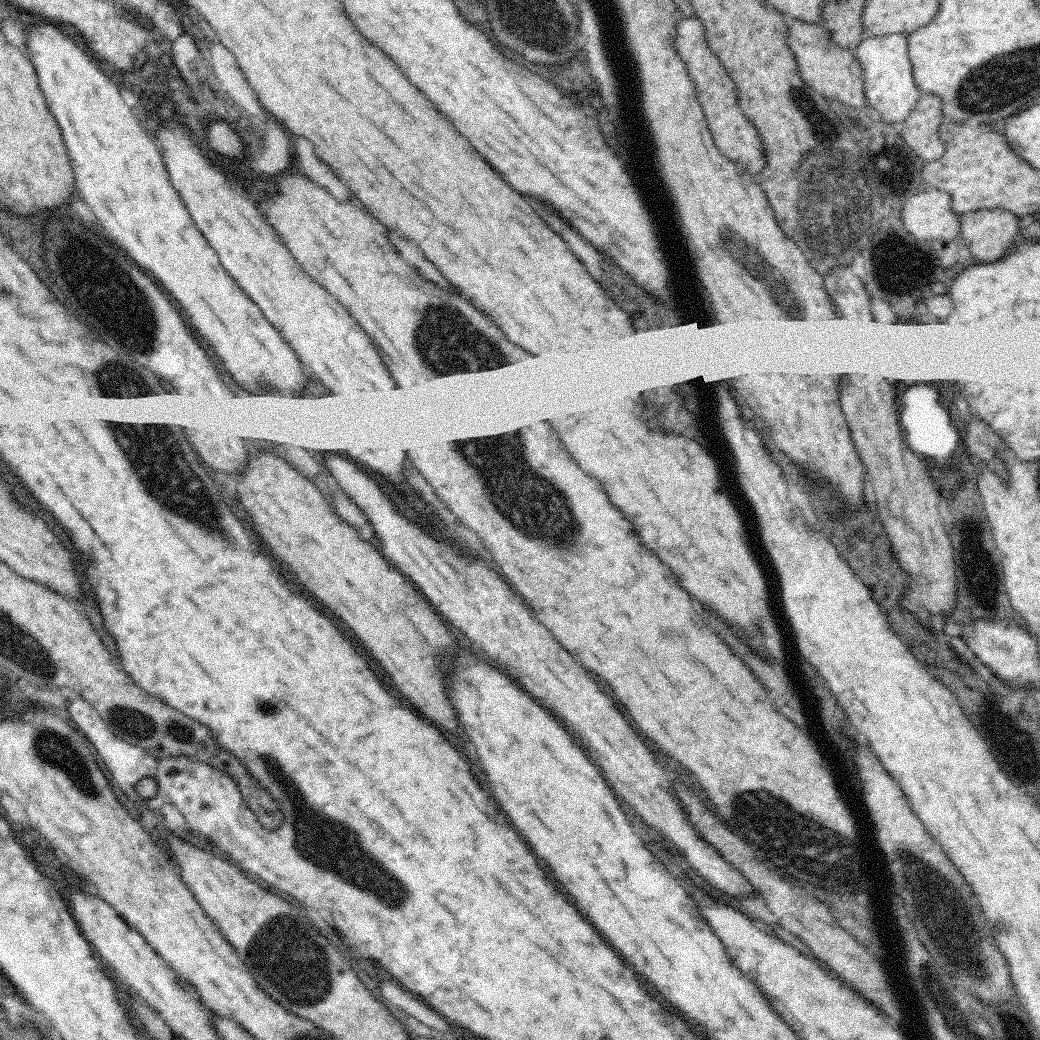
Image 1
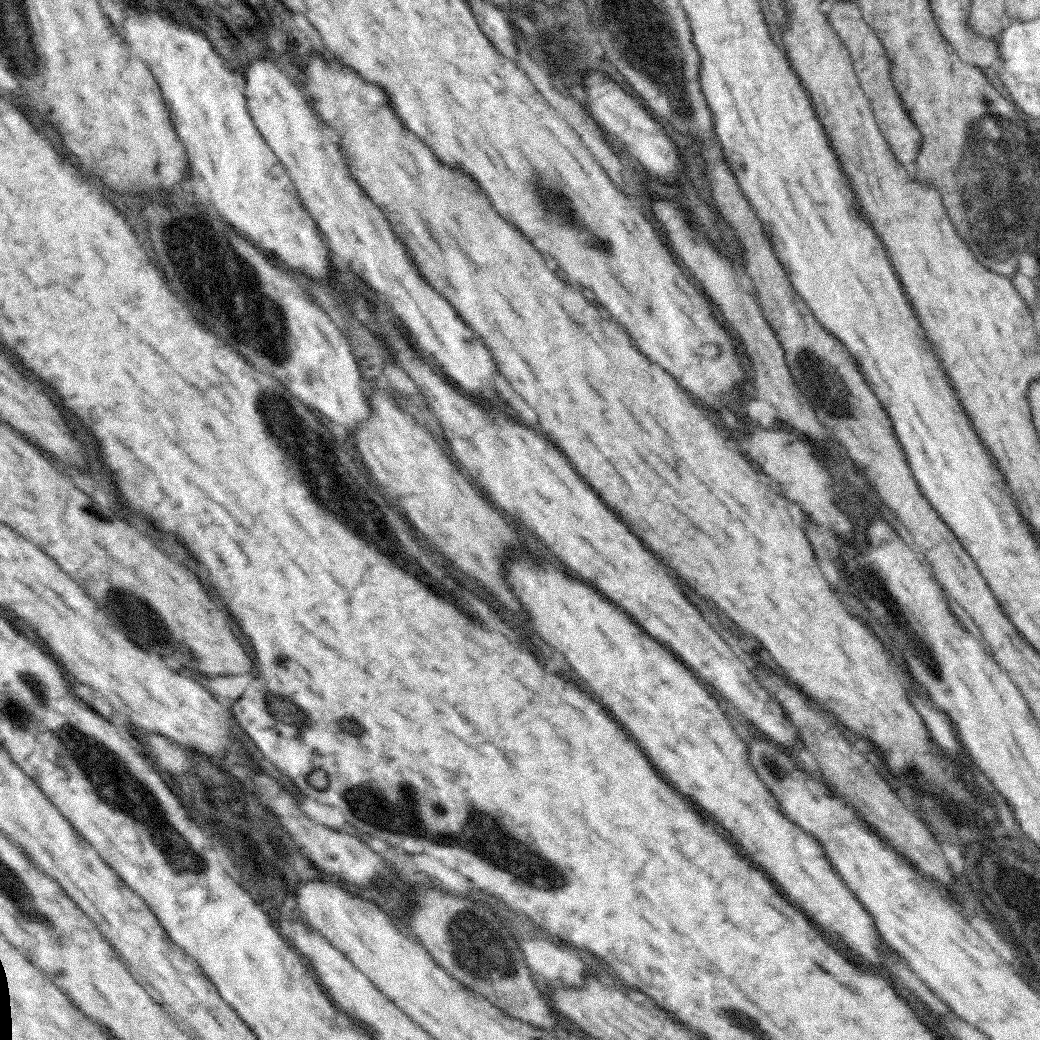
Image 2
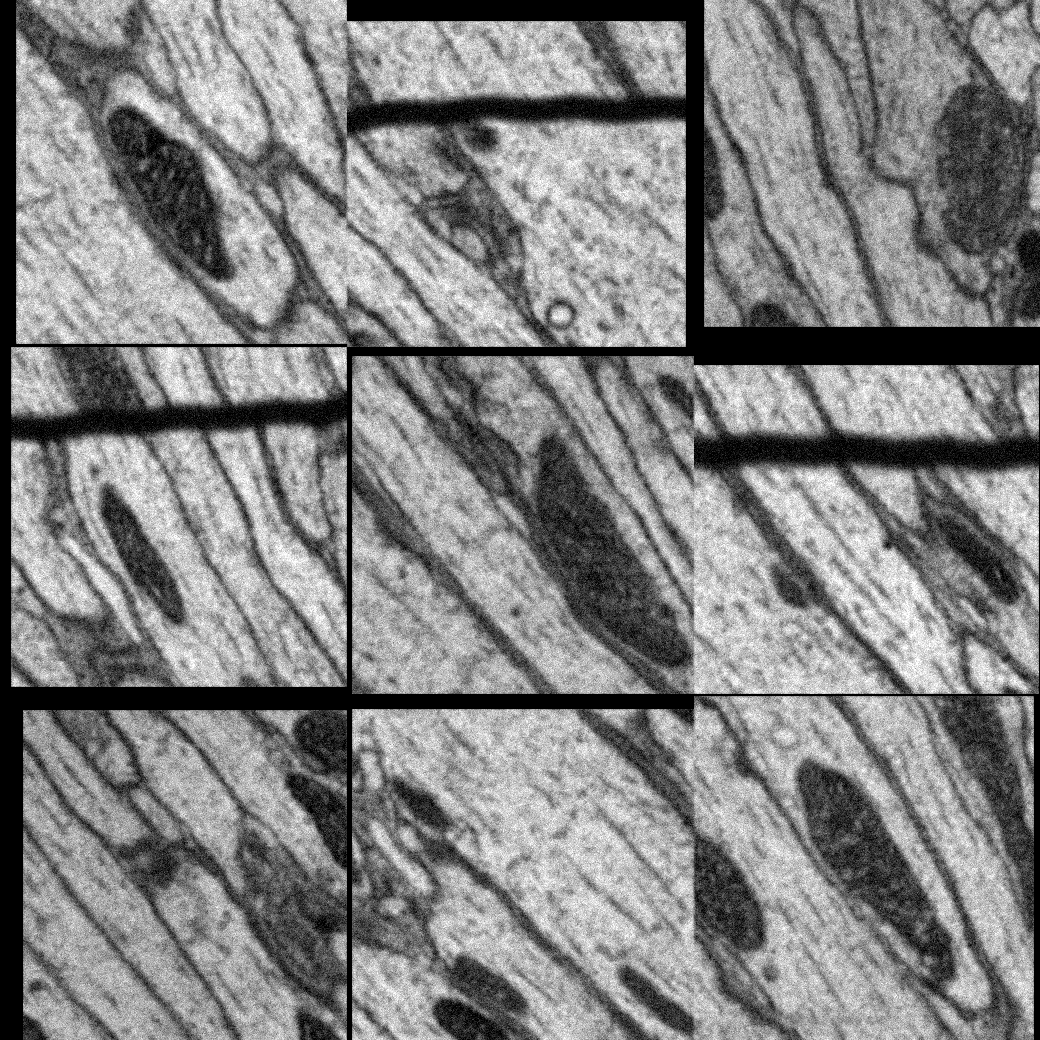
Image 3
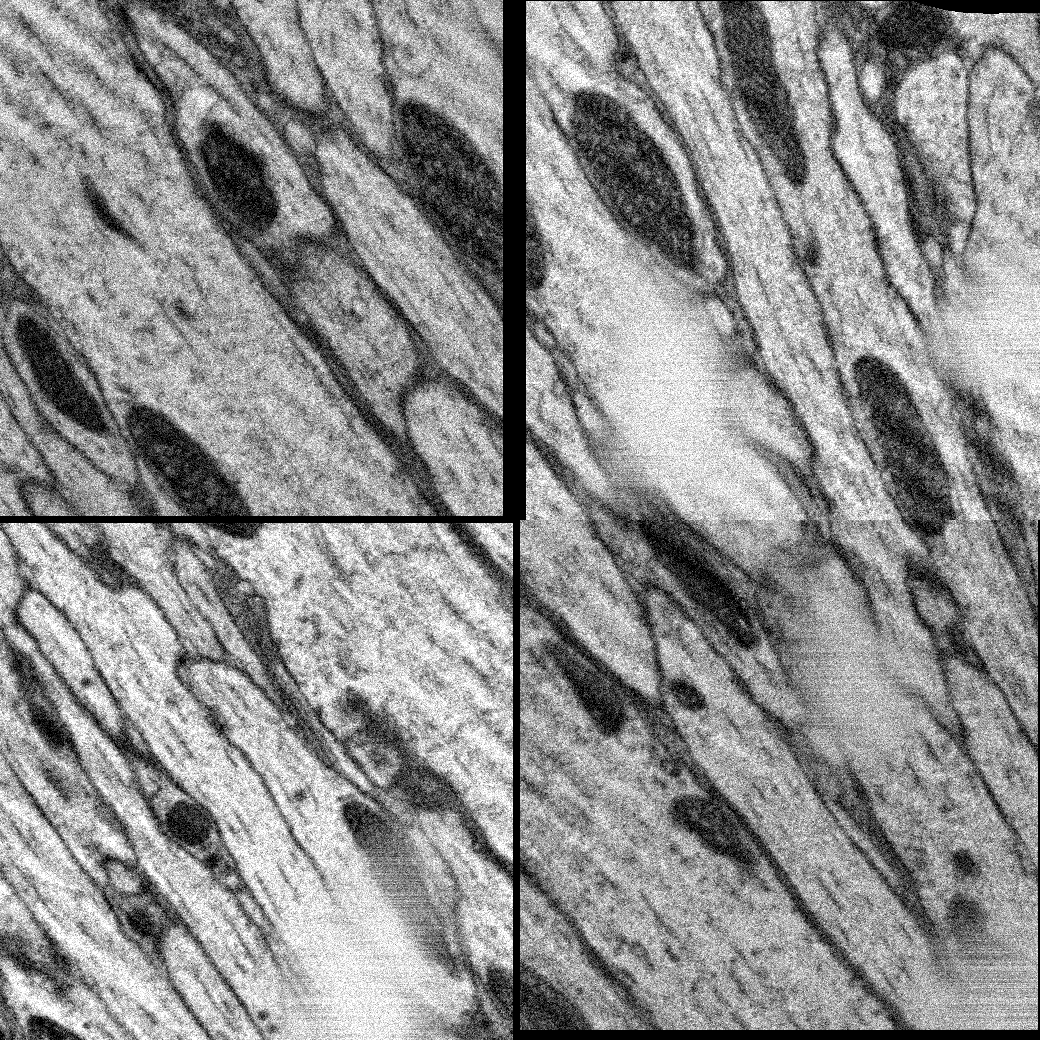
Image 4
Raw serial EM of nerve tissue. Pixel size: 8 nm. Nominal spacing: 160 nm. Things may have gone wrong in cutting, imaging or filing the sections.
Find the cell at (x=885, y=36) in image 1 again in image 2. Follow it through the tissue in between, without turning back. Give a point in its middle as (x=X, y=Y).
(x=1033, y=70)

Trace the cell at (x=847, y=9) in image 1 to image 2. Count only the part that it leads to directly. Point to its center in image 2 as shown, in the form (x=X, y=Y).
(x=989, y=12)

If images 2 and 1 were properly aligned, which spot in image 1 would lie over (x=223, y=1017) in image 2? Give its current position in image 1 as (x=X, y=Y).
(x=46, y=1028)

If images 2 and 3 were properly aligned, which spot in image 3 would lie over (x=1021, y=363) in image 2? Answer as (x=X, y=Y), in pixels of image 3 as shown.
(x=285, y=362)

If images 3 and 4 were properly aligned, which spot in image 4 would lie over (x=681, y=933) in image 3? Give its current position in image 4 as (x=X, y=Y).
(x=734, y=963)

